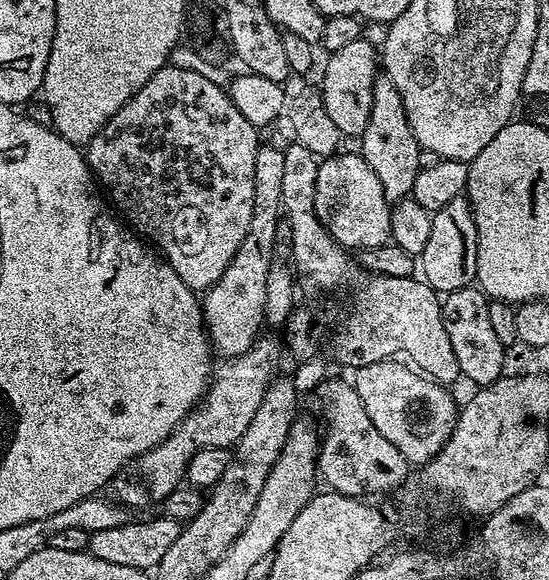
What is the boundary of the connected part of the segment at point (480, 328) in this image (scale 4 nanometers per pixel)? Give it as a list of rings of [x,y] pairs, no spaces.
[[[468,287],[458,289],[452,293],[446,294],[441,301],[443,307],[443,322],[445,323],[445,332],[449,335],[449,343],[453,343],[453,355],[457,355],[459,372],[464,378],[468,377],[472,381],[472,386],[482,387],[492,385],[503,376],[502,357],[504,347],[492,328],[492,321],[489,320],[489,298],[482,289],[478,287]]]

